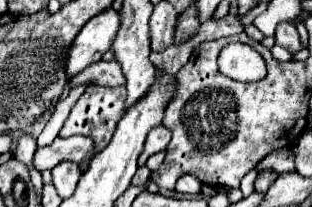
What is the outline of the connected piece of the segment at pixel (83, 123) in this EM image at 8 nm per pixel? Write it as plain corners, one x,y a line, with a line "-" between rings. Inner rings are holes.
90,84
86,88
86,92
78,98
78,102
72,106
70,116
66,118
62,130
60,130
60,138
68,138
74,134
82,134
94,140
94,154
98,154
100,150
104,150
110,144
110,138
114,134
114,128
118,124
118,120
124,116
124,100
126,100
126,88
104,88
104,86
94,86

